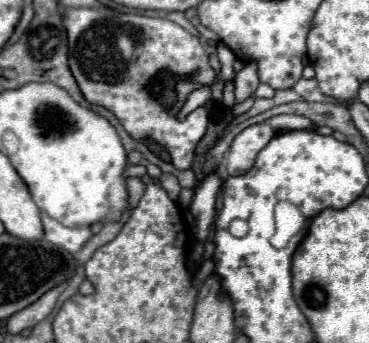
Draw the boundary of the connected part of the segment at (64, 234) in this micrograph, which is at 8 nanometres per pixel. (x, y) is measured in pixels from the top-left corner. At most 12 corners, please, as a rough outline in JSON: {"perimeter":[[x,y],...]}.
{"perimeter":[[40,210],[44,240],[78,252],[90,238],[90,226],[68,228]]}

